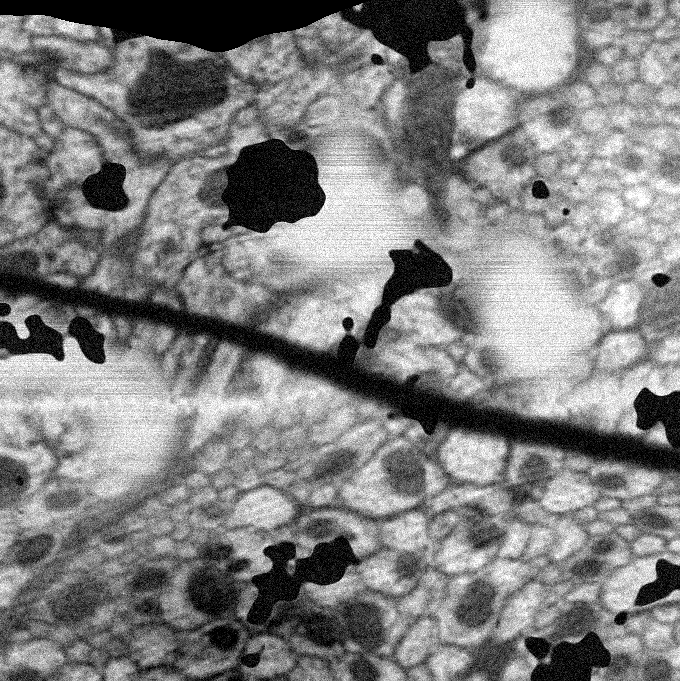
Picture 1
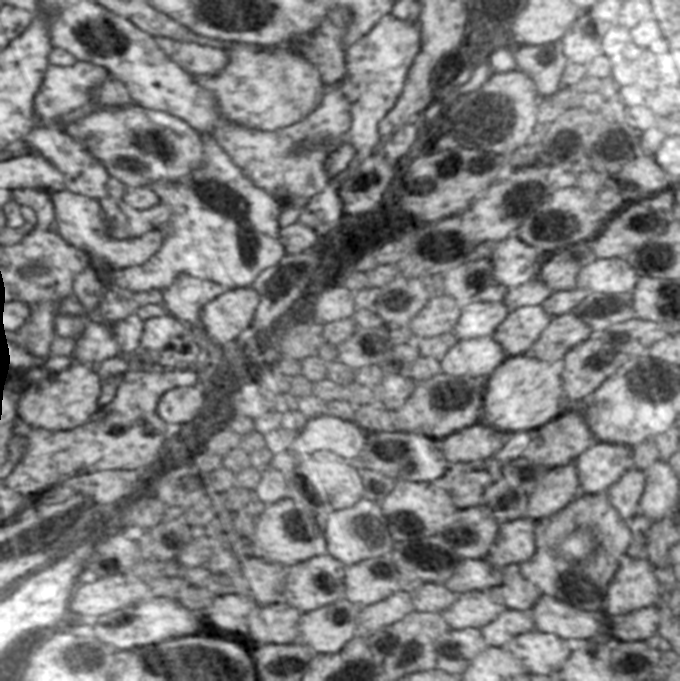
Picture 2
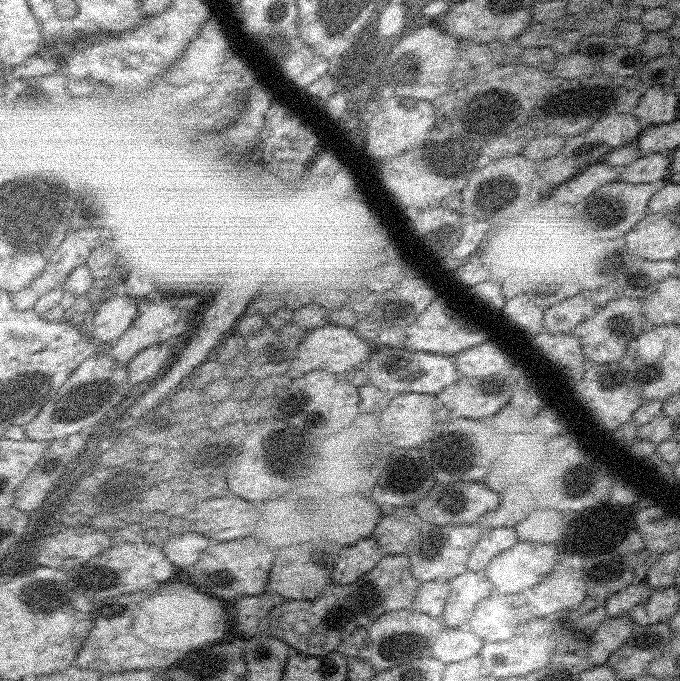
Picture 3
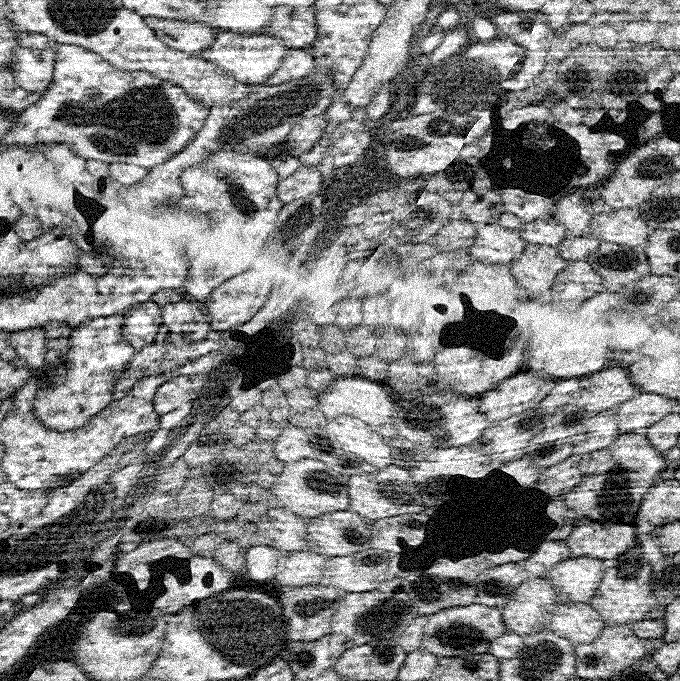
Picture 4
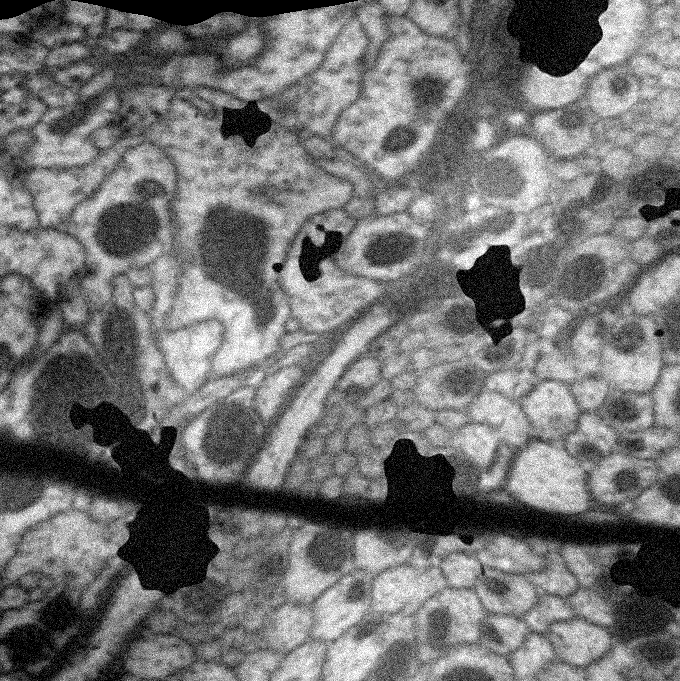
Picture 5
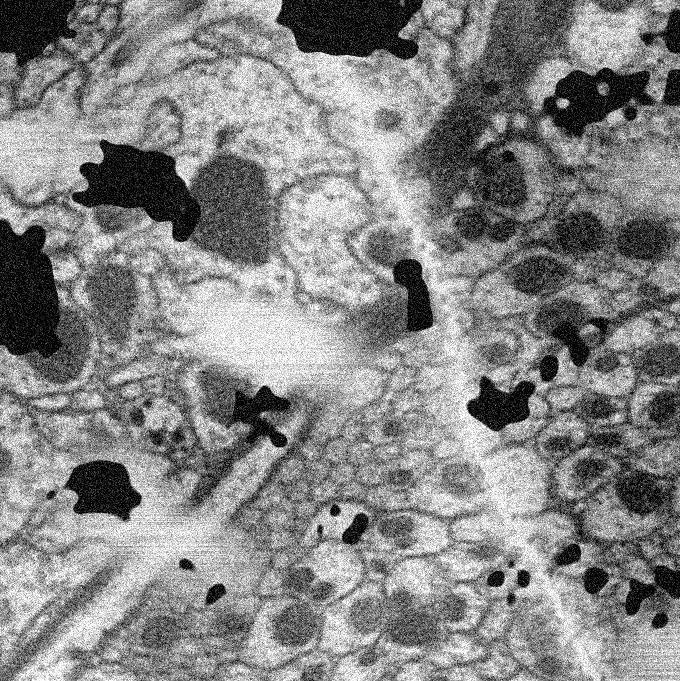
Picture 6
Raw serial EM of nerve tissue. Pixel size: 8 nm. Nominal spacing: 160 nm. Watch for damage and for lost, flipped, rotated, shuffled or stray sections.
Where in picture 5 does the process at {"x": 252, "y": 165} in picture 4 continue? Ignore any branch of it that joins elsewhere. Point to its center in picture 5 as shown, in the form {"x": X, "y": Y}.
{"x": 246, "y": 183}

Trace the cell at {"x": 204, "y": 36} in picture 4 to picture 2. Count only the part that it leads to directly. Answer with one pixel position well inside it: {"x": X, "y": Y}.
{"x": 196, "y": 59}

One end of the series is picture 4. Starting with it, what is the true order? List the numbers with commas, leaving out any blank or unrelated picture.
4, 2, 6, 5, 3, 1

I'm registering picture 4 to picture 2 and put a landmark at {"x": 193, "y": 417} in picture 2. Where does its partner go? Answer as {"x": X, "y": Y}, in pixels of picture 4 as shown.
{"x": 195, "y": 405}

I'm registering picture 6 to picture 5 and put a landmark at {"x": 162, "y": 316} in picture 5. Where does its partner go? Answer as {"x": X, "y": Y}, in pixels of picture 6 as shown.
{"x": 156, "y": 277}

